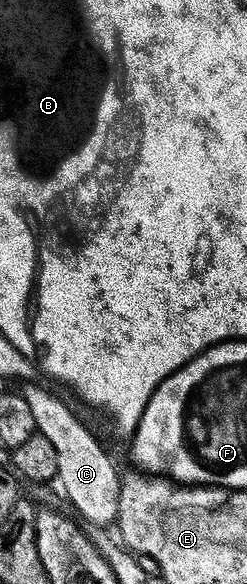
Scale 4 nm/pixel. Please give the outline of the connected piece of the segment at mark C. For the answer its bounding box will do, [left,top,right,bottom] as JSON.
[20,382,120,526]

